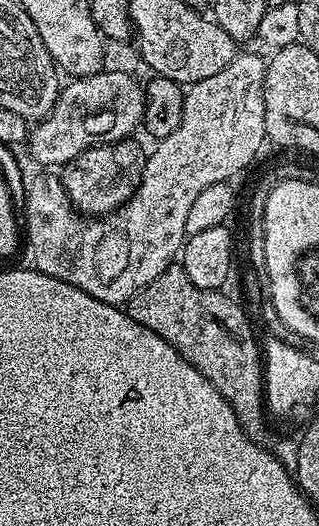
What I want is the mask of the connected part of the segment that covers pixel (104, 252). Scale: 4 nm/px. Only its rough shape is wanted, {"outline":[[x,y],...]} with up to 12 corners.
{"outline":[[266,61],[185,90],[138,190],[101,217],[26,181],[37,273],[121,306],[170,268],[192,203],[267,140]]}

